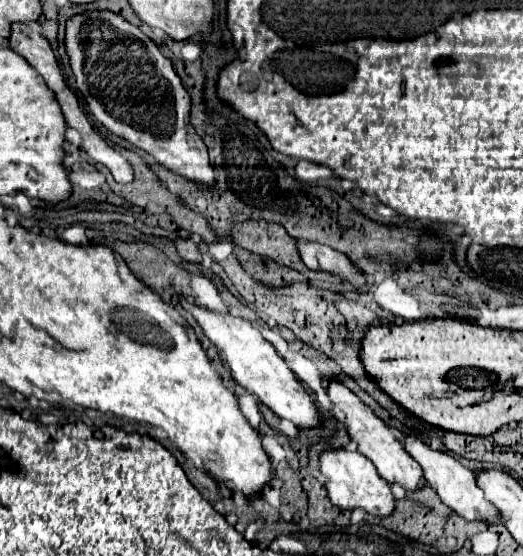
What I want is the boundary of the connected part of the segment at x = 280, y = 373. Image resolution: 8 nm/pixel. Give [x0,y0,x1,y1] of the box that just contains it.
[179,296,321,428]

